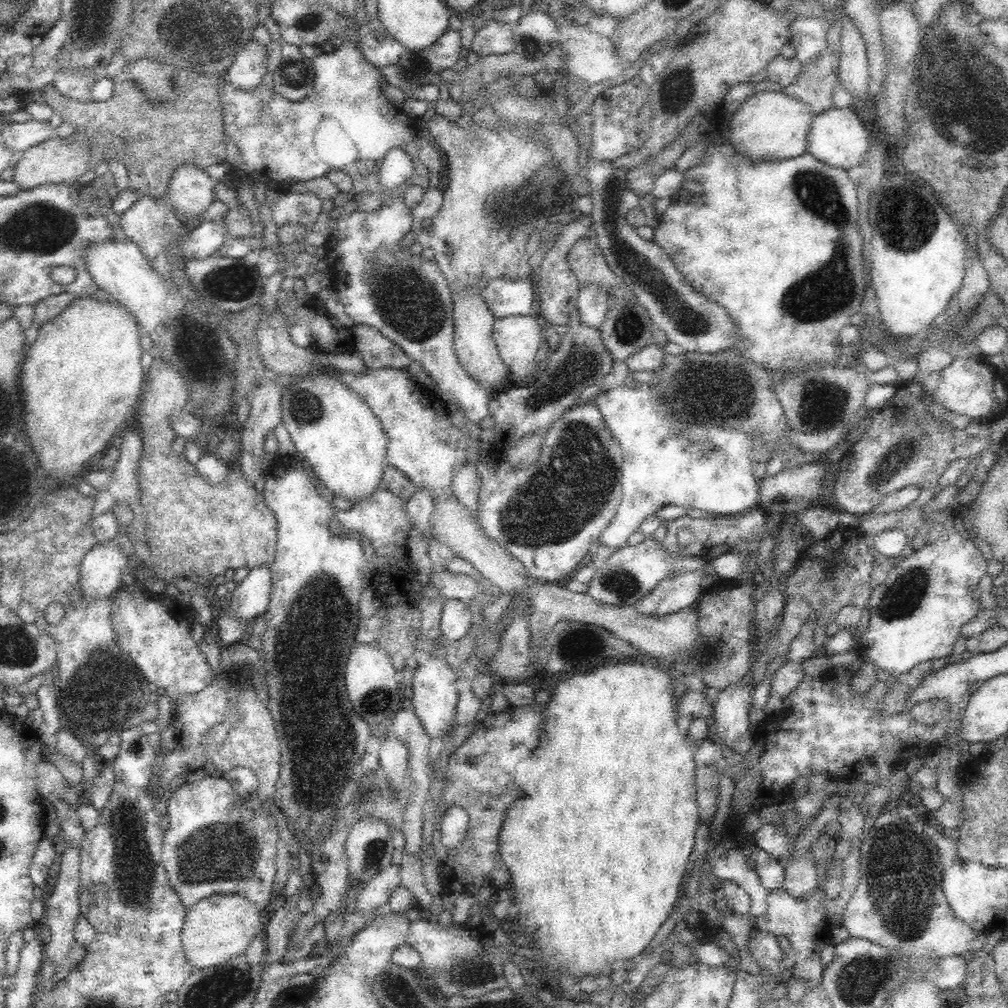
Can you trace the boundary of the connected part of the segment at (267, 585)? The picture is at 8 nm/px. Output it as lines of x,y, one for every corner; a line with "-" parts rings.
266,564
255,566
233,590
230,605
225,607
225,616
240,618
250,625
251,618
266,612
271,588
270,567

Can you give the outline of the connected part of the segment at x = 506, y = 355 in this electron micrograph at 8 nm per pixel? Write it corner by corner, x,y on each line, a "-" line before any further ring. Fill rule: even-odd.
533,314
508,315
493,324
493,339
510,374
524,378
535,370
534,355
544,340
536,319

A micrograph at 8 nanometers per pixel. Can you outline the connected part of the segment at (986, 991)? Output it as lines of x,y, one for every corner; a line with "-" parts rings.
976,949
971,953
967,955
967,971
962,984
967,998
971,999
974,995
991,997
1000,993
1000,983
995,973
992,955
985,953
982,949

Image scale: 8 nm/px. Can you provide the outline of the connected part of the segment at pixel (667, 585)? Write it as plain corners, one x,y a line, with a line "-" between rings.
686,572
680,576
672,576
662,580
648,596
642,597
634,604
635,609
642,616
662,618
688,608
696,602
702,592
700,583
704,574

